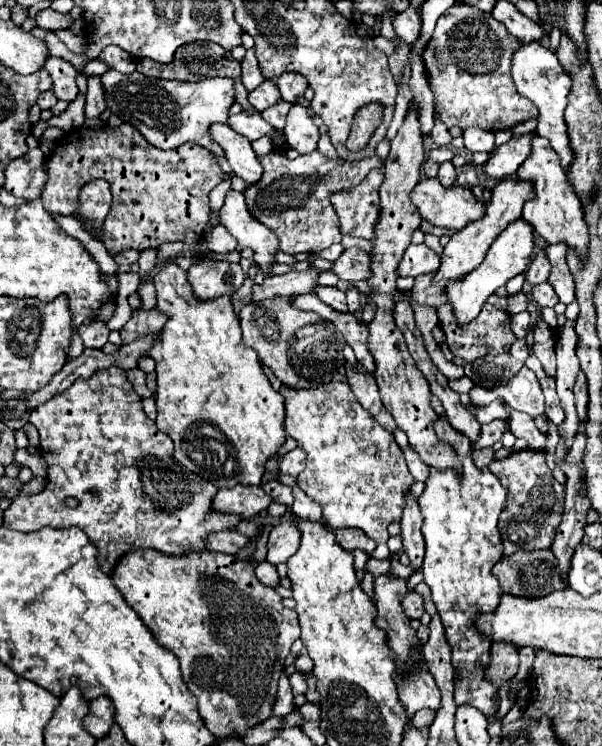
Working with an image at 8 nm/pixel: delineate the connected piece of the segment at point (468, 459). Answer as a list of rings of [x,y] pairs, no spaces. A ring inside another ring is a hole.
[[[437,416],[437,420],[433,422],[433,428],[437,432],[437,438],[441,442],[451,444],[453,450],[457,452],[457,456],[461,460],[461,470],[447,468],[445,472],[437,472],[437,468],[431,468],[431,474],[425,482],[425,492],[419,496],[419,508],[421,508],[421,514],[423,514],[421,532],[423,532],[423,538],[425,538],[425,546],[427,546],[421,570],[425,574],[427,586],[431,588],[431,600],[435,602],[437,612],[443,620],[445,636],[447,636],[447,642],[449,642],[451,654],[453,654],[453,666],[461,670],[461,678],[455,684],[455,702],[457,704],[471,704],[471,706],[479,708],[487,716],[487,720],[491,722],[491,716],[497,712],[497,708],[491,702],[491,698],[497,690],[495,690],[493,684],[489,684],[485,680],[485,668],[489,664],[491,640],[481,636],[475,630],[473,620],[475,620],[477,612],[493,612],[499,604],[501,594],[503,594],[497,578],[493,578],[493,574],[491,574],[491,568],[503,556],[503,544],[501,544],[501,536],[499,536],[499,530],[497,530],[497,518],[499,518],[499,512],[505,508],[505,494],[507,492],[499,484],[499,480],[493,476],[493,472],[489,472],[487,468],[479,470],[475,466],[473,456],[471,456],[473,448],[471,448],[469,438],[465,434],[457,432],[447,422],[445,416]],[[477,662],[481,662],[481,668],[475,666]]]

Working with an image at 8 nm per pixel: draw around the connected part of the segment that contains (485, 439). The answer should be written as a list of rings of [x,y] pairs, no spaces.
[[[493,420],[491,424],[483,424],[483,426],[481,426],[481,434],[479,434],[479,438],[477,438],[477,442],[475,442],[473,446],[475,446],[475,448],[493,446],[495,442],[501,440],[505,428],[507,428],[507,420]]]

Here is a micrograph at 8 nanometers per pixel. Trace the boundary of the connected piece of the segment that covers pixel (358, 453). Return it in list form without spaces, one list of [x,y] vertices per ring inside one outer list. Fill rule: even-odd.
[[[335,374],[333,380],[319,388],[309,390],[285,390],[285,434],[293,440],[297,440],[299,448],[307,452],[307,466],[297,476],[297,484],[301,490],[321,504],[323,508],[323,520],[329,528],[343,528],[353,526],[361,528],[369,538],[377,542],[377,548],[373,550],[371,558],[375,560],[387,560],[391,556],[387,548],[389,540],[389,524],[401,520],[401,512],[405,508],[405,494],[409,492],[415,478],[411,476],[407,462],[403,458],[403,450],[395,442],[393,434],[383,430],[373,416],[357,402],[353,396],[347,376]]]

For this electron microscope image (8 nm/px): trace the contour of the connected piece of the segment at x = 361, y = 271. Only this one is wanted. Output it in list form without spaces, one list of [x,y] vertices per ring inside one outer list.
[[[361,248],[343,250],[343,254],[333,262],[331,272],[339,278],[353,282],[353,280],[367,280],[369,278],[369,256]]]

